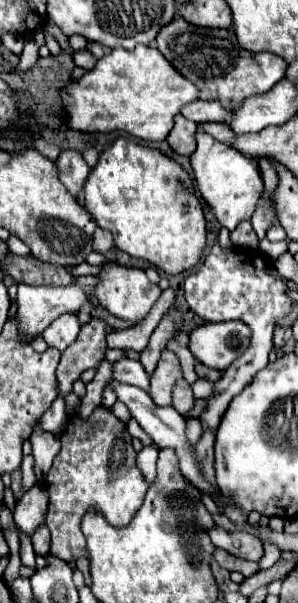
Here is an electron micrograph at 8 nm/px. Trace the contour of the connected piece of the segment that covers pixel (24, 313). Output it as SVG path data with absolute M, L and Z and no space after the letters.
M80 276L70 286L64 286L64 288L48 288L48 286L26 286L26 284L20 284L18 286L20 298L16 296L16 304L18 304L16 320L18 320L18 336L20 336L20 342L22 344L30 344L60 314L66 314L66 312L72 312L72 310L80 310L82 304L88 302L86 294L92 294L96 284L98 284L98 278L94 278L94 276Z

